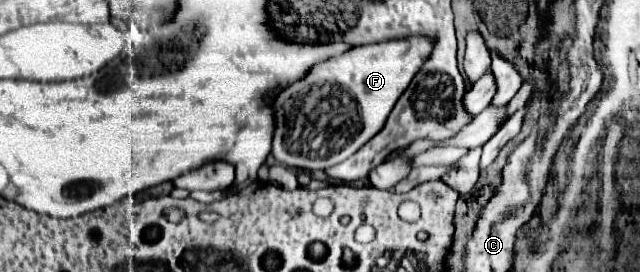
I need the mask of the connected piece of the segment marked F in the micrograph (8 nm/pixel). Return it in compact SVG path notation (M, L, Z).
M409 35L405 39L391 39L385 43L353 47L351 51L333 57L331 61L325 61L323 65L315 65L307 81L299 81L299 85L285 89L275 99L277 129L275 129L271 155L281 165L297 167L305 171L325 171L327 167L345 161L383 129L395 101L407 89L411 79L419 73L423 63L431 57L433 47L435 47L433 37Z

